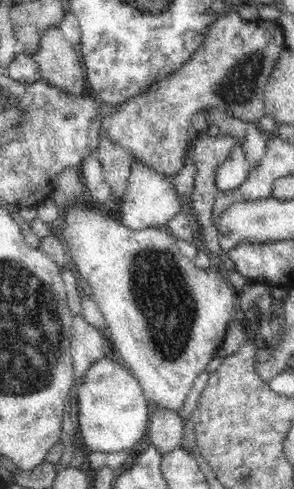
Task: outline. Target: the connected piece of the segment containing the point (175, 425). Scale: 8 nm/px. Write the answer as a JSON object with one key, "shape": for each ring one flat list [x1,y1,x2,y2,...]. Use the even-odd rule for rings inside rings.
{"shape":[[157,408,150,415,149,437,151,444,159,450,161,456,181,447,184,423,171,409]]}

